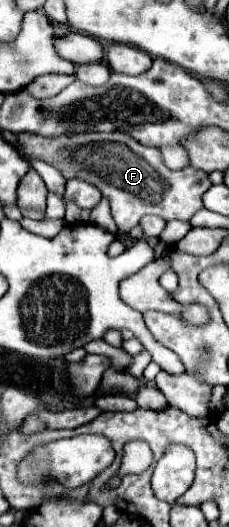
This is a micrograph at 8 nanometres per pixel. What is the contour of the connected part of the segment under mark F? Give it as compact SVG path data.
M18 133L26 157L36 157L56 167L64 179L84 179L100 189L114 207L118 229L130 231L144 215L158 215L164 221L190 221L202 209L202 195L210 189L210 177L194 167L172 171L164 165L160 149L134 141L128 133L70 133L70 137L38 137Z

